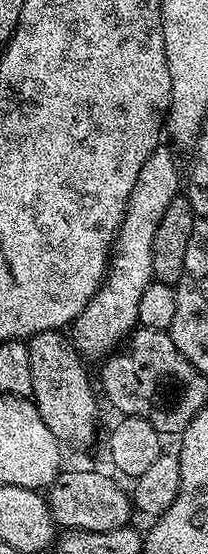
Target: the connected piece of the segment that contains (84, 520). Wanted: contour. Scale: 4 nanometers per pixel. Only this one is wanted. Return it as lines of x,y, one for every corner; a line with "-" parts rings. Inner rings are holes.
61,469
46,488
48,510
52,520
60,528
75,528
90,532
110,532
123,530
129,525
128,517
134,514
130,494
115,482
115,477
107,478
96,470

